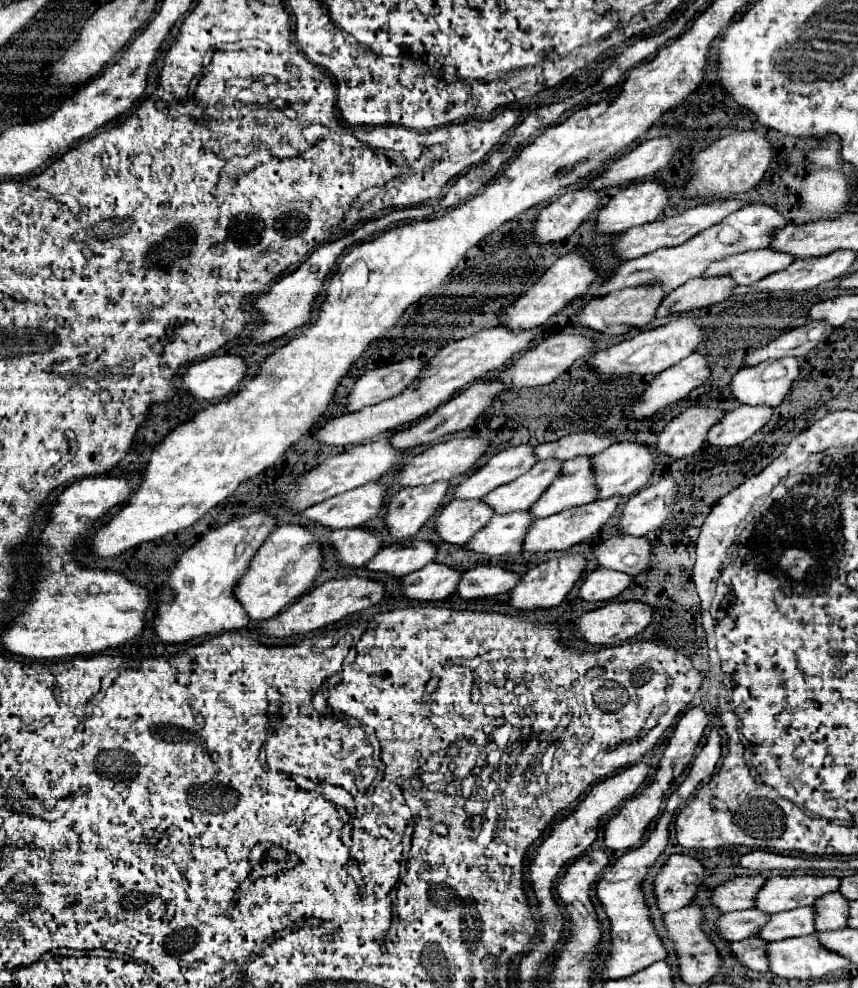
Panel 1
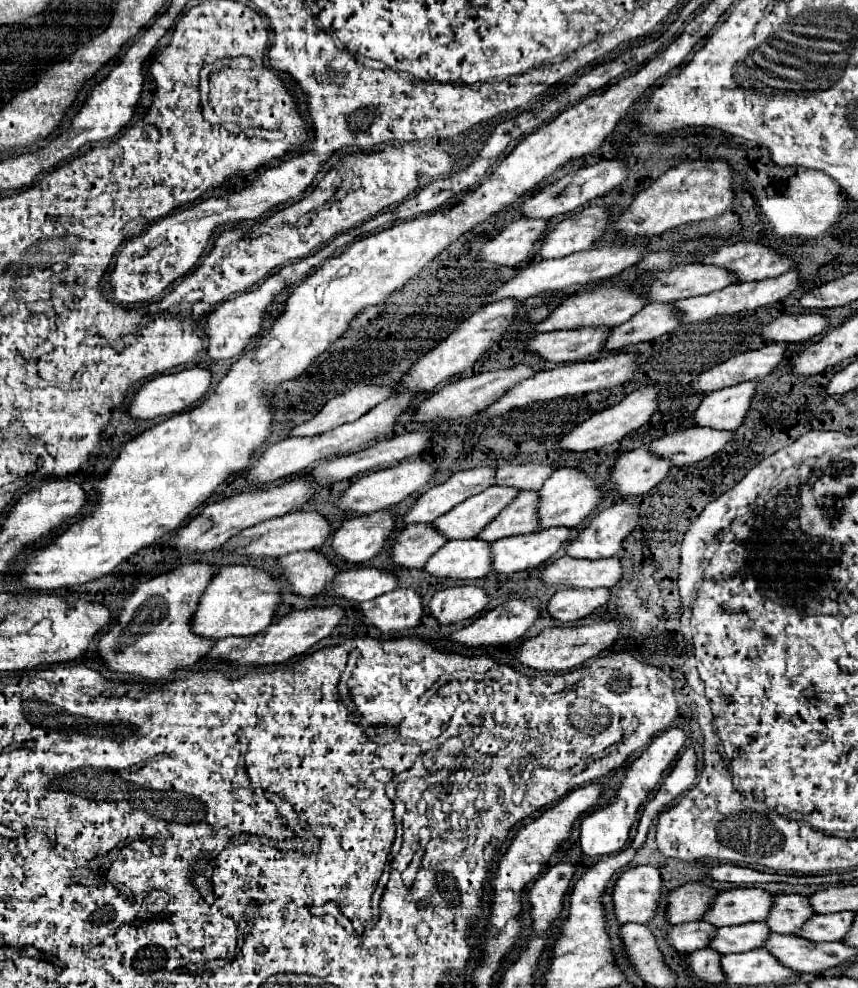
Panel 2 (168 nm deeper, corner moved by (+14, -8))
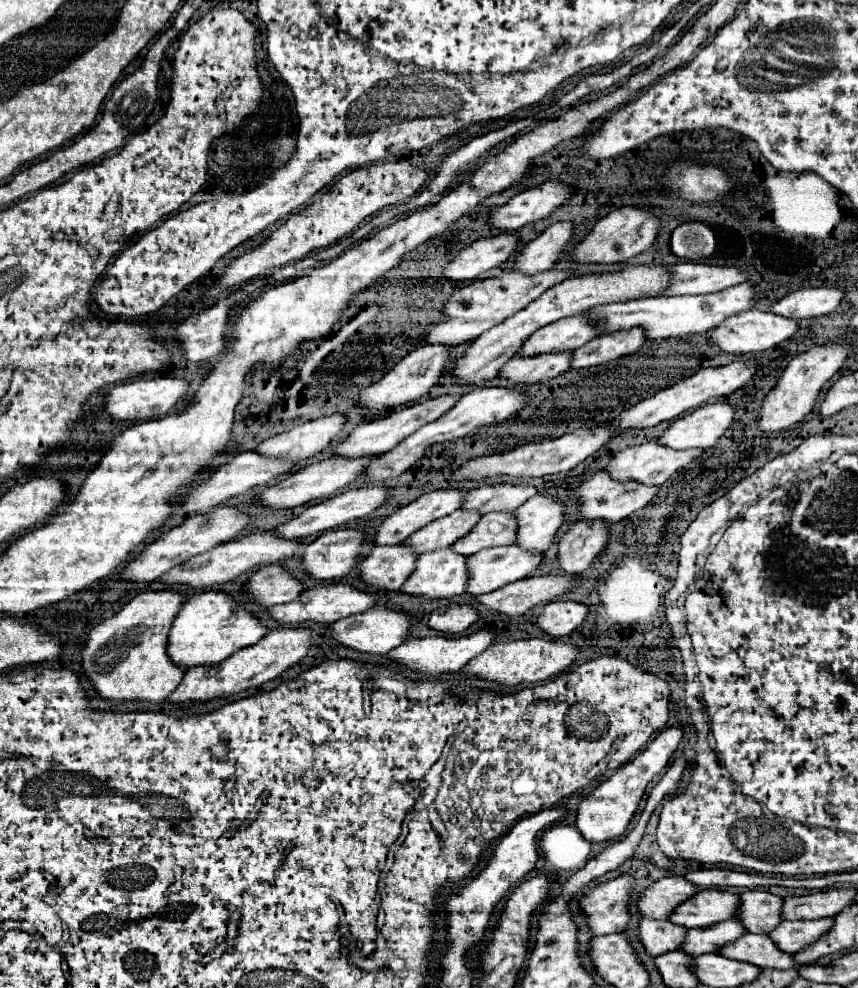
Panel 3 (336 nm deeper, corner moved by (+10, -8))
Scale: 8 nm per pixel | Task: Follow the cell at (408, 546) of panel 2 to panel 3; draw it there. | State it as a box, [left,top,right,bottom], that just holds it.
[359,547,417,591]

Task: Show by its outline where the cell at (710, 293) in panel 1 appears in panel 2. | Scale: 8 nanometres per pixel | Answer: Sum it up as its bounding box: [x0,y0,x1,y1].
[605,303,683,351]

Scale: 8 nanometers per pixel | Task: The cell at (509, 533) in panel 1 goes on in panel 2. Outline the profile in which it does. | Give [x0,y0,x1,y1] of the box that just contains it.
[425,537,489,579]

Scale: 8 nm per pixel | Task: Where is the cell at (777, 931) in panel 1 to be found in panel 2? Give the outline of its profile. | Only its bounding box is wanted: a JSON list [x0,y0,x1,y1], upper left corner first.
[711,923,769,953]

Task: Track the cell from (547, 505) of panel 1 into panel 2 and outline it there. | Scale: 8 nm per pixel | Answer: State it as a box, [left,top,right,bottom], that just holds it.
[477,491,537,541]

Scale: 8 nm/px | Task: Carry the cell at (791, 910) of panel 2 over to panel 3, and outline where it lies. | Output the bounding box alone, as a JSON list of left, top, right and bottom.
[735,891,781,933]

